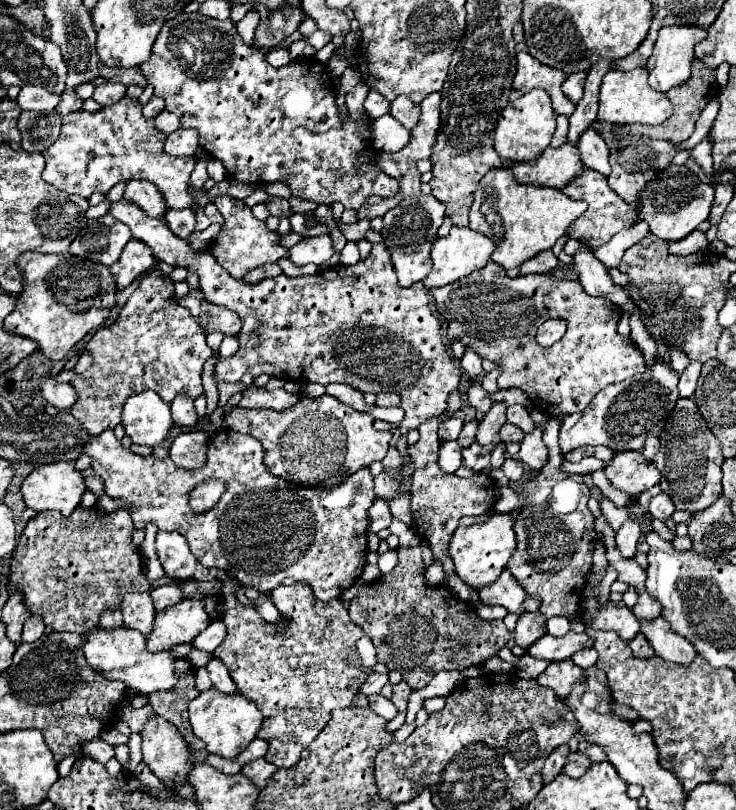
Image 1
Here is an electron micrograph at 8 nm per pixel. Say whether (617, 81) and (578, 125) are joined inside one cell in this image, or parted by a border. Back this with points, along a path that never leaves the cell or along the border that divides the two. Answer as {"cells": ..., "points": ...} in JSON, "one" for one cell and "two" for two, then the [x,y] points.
{"cells":"two","points":[[597,119],[600,86],[603,77],[608,72],[610,72],[610,70],[613,69]]}

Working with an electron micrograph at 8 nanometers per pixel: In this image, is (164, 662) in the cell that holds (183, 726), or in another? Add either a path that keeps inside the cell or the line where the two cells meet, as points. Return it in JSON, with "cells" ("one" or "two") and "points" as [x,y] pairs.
{"cells":"two","points":[[147,695],[153,694],[157,691],[170,691],[172,688],[174,688],[174,686],[177,684],[177,676],[174,674],[174,664],[176,658]]}

